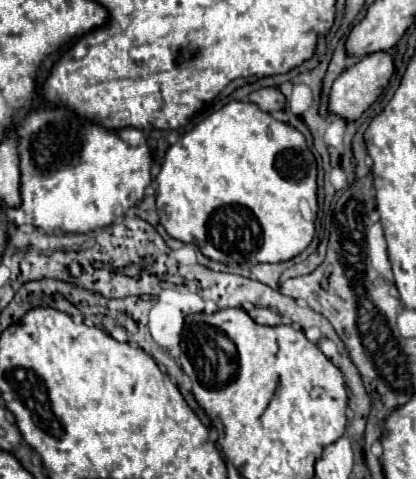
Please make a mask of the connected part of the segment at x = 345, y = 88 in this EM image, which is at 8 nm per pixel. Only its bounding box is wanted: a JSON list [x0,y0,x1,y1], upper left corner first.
[329,50,395,120]

